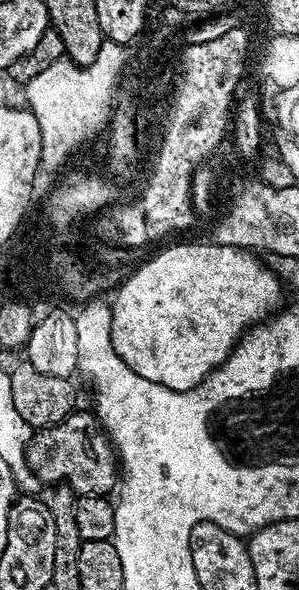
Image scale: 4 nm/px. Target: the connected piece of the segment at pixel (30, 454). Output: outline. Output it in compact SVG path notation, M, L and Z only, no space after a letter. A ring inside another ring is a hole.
M75 411L67 415L63 421L55 425L49 425L47 429L37 430L25 442L25 459L30 472L34 473L42 483L53 487L66 485L78 495L106 495L116 485L116 461L112 456L112 445L105 432L100 428L95 414Z

